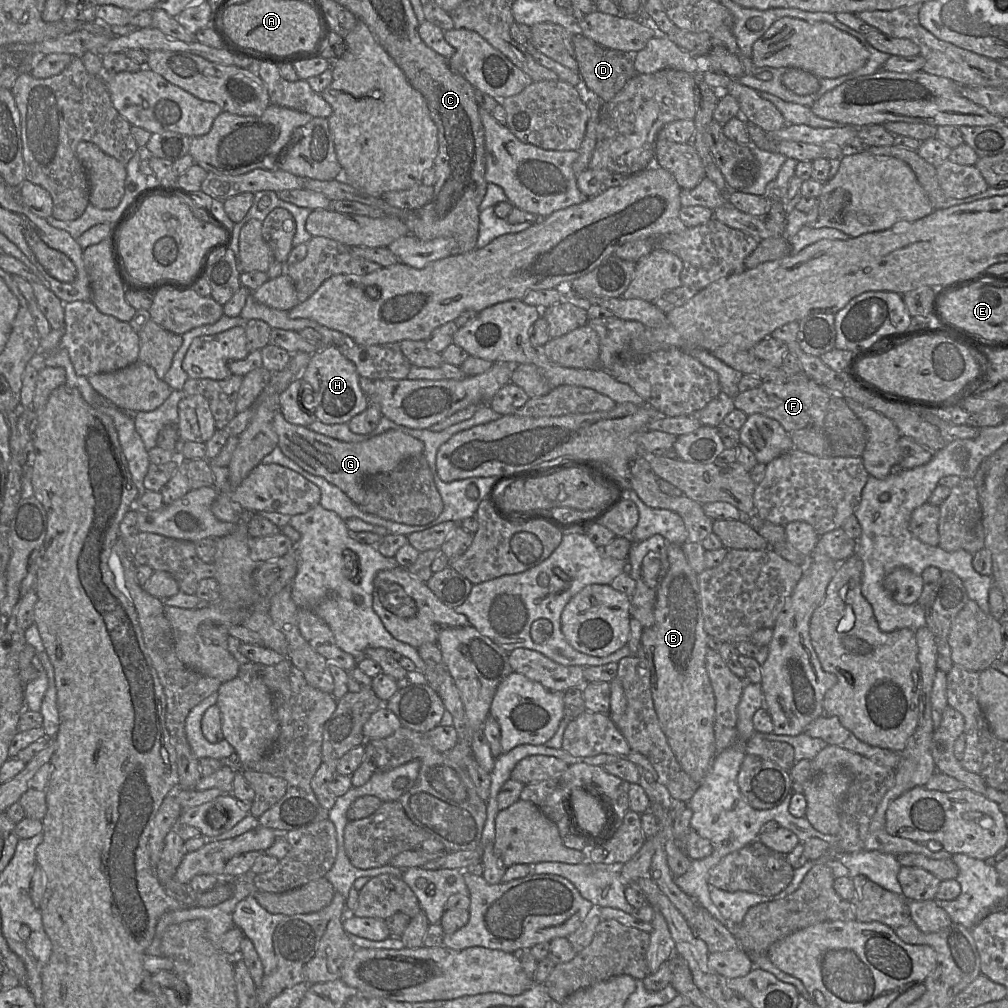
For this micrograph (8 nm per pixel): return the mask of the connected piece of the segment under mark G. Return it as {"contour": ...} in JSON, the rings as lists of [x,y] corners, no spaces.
{"contour":[[[281,412],[275,414],[273,426],[278,436],[277,447],[287,458],[308,473],[320,476],[341,489],[357,506],[365,499],[368,478],[390,472],[403,461],[423,454],[424,450],[423,442],[397,430],[388,430],[366,441],[348,443],[291,424]]]}

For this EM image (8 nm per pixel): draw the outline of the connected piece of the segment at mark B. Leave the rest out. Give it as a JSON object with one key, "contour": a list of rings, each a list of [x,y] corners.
{"contour":[[[680,545],[667,546],[668,570],[656,593],[654,623],[643,628],[640,643],[651,672],[651,692],[658,719],[682,769],[701,783],[717,755],[715,697],[706,669],[708,634],[704,629],[697,573]]]}

